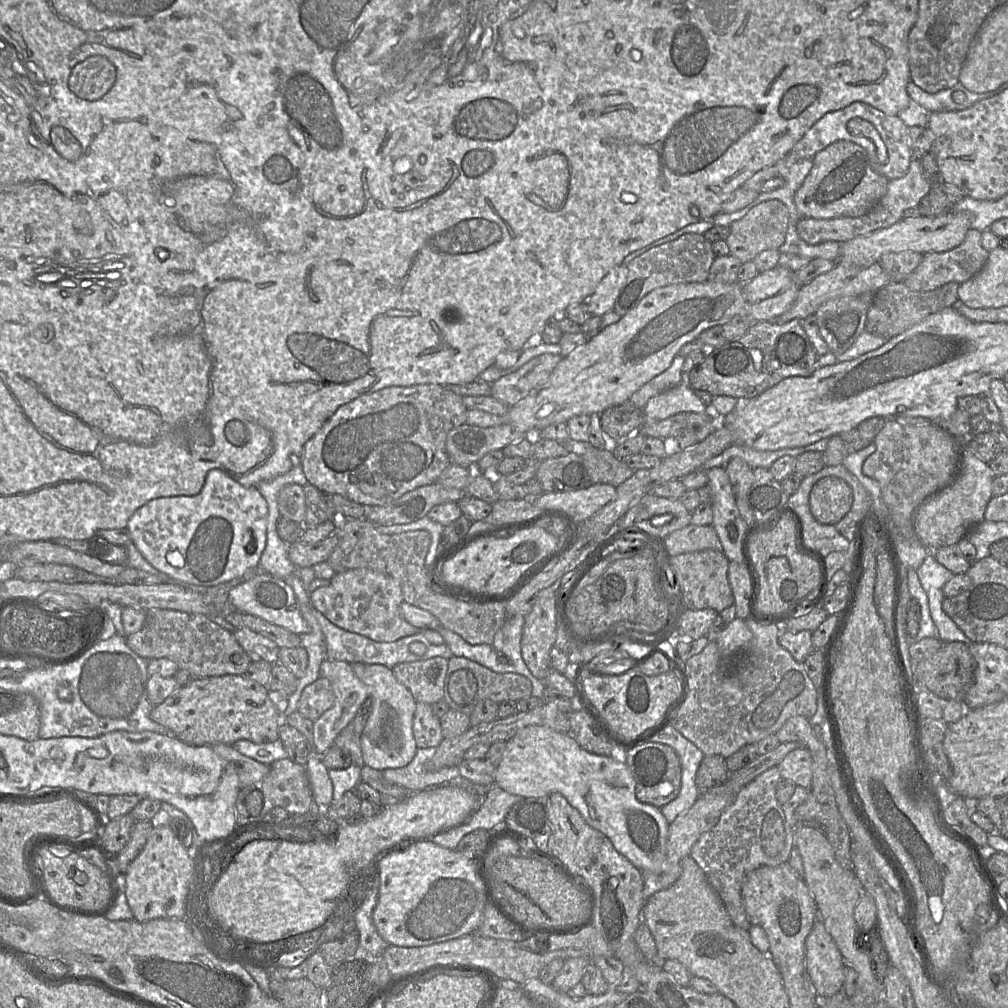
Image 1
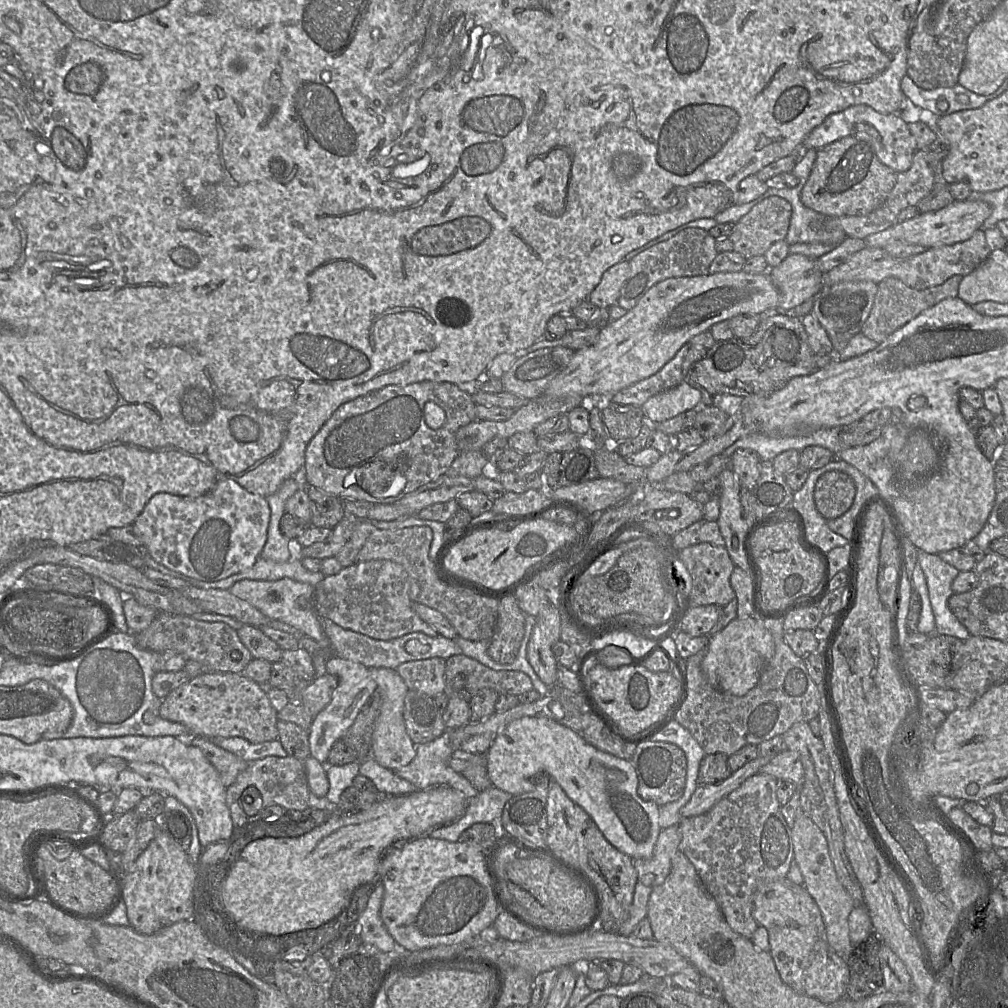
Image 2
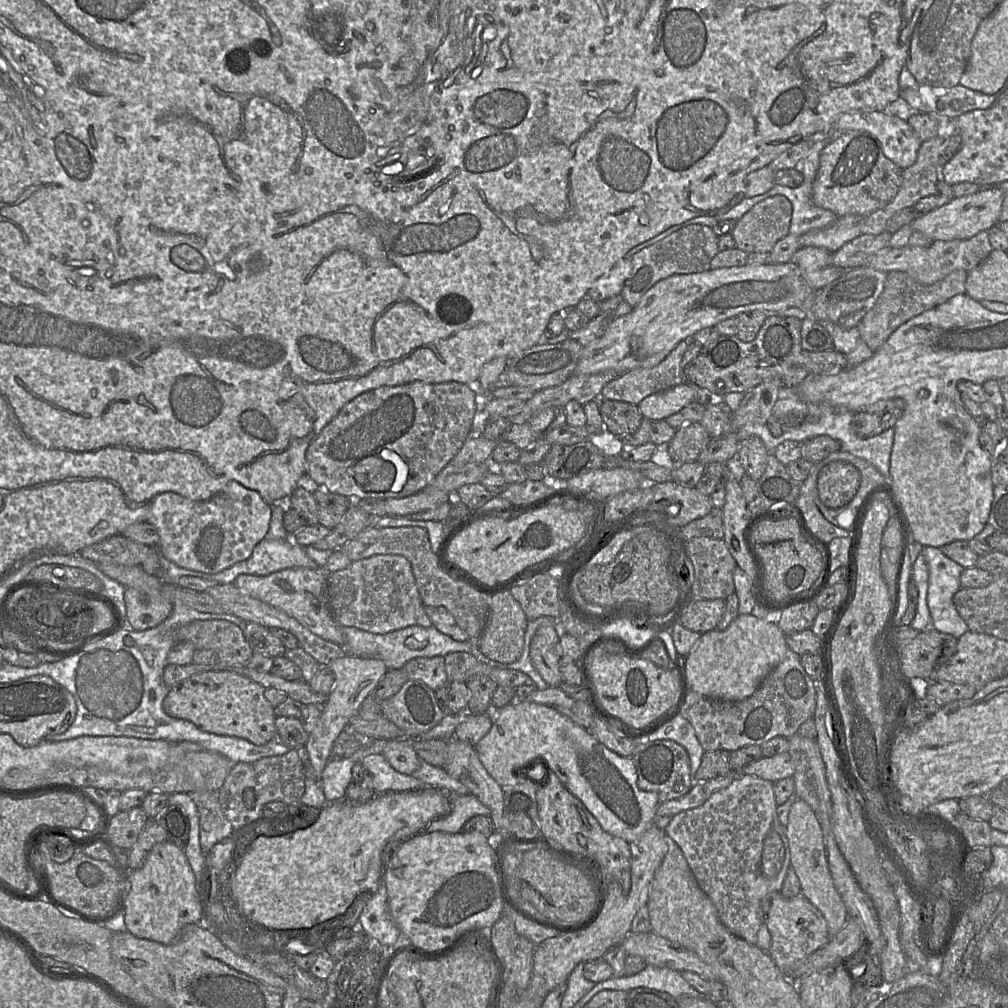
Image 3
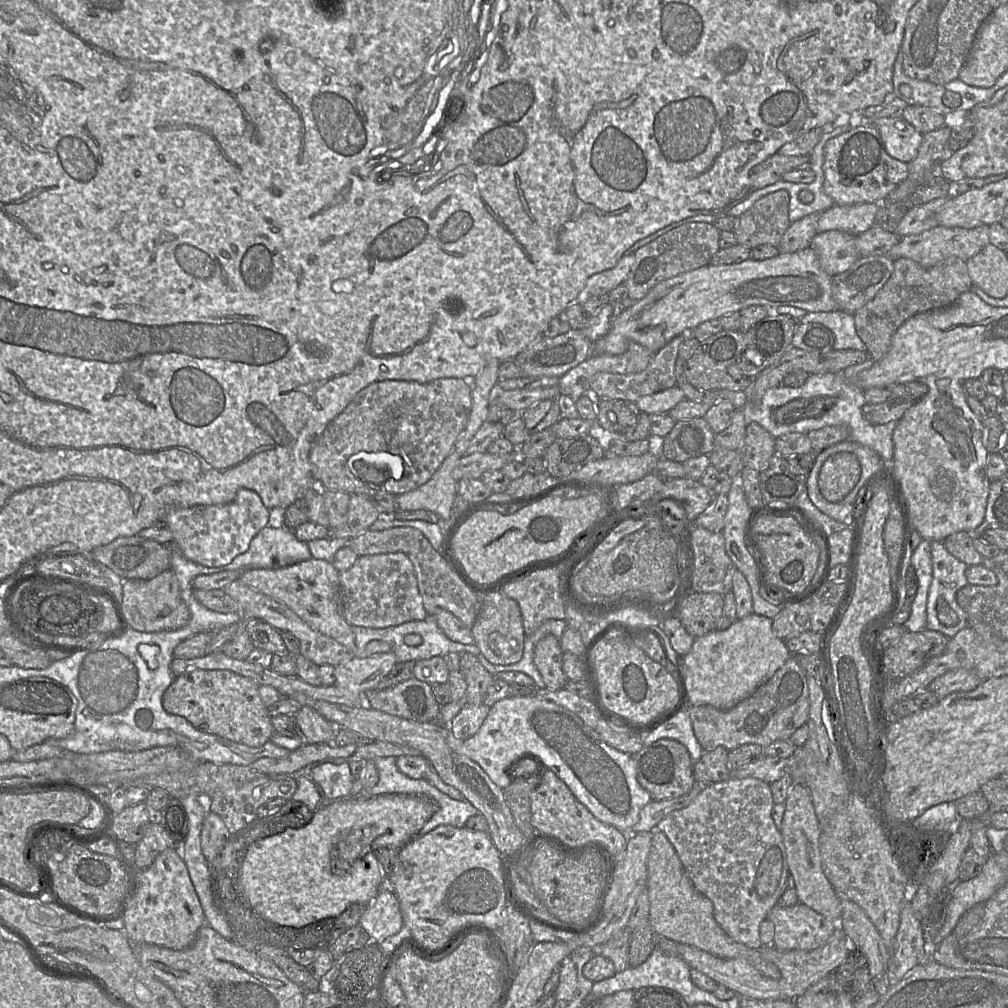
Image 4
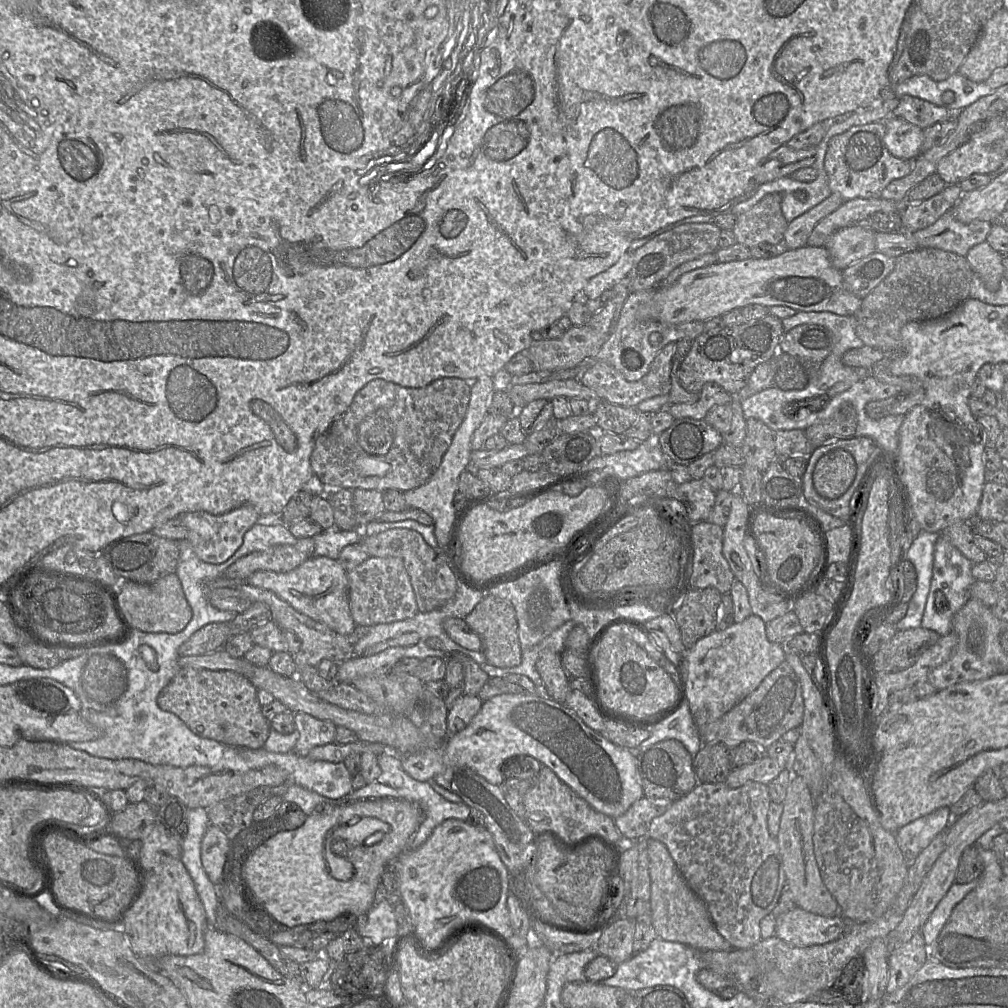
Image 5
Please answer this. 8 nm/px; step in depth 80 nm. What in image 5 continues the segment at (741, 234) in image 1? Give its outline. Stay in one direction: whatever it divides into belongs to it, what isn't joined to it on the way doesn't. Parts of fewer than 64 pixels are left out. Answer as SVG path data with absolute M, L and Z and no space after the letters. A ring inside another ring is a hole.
M771 193L738 215L732 229L737 243L748 248L760 243L782 245L789 223L783 216L781 201L781 194Z

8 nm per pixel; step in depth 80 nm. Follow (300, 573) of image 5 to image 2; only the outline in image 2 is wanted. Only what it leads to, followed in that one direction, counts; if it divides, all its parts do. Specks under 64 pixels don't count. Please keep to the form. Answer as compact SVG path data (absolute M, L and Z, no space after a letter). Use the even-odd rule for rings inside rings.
M290 578L276 581L242 579L237 581L229 591L236 597L247 601L269 618L287 623L316 641L327 639L323 621L315 608L315 587Z

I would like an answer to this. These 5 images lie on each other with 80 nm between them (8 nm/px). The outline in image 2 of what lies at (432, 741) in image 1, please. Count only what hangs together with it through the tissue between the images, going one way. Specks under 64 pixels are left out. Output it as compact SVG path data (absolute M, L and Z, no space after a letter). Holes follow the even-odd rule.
M408 690L405 696L403 718L415 745L430 742L446 731L443 712L436 706L435 699L416 690Z

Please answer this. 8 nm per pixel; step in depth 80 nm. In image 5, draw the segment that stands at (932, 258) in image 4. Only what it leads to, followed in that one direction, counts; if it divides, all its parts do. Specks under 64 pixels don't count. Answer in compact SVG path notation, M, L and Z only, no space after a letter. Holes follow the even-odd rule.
M948 211L930 226L914 232L913 238L919 248L938 248L966 257L970 248L986 241L992 225L983 220L963 223Z

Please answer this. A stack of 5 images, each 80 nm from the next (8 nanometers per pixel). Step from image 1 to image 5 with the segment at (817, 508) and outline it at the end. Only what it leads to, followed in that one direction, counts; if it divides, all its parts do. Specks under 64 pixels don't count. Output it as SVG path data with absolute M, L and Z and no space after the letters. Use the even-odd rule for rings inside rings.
M834 449L824 454L813 471L817 493L829 500L840 498L856 477L856 462L846 450Z

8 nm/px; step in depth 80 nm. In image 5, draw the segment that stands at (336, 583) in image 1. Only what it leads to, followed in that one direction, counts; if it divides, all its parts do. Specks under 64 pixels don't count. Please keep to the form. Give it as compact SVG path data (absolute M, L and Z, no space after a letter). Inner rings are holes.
M368 557L348 571L349 605L356 625L373 626L414 616L419 610L403 561L397 557Z

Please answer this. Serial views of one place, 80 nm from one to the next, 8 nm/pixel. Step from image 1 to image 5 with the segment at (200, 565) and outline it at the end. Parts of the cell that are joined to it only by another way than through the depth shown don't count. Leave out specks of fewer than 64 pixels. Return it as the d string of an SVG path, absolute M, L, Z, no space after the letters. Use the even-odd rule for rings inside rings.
M245 504L221 515L207 512L190 512L177 516L187 529L186 540L189 541L197 557L211 564L221 564L227 561L243 543L245 533L257 523L260 517L258 511Z

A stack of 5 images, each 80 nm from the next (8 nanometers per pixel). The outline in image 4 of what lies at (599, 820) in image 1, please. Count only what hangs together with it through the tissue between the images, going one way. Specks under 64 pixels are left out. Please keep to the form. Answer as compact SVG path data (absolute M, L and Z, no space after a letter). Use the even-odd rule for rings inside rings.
M510 695L492 705L477 733L463 741L463 753L479 764L501 789L511 783L512 778L509 773L513 773L513 770L518 770L526 764L539 762L553 771L595 818L624 833L631 832L639 819L641 809L652 801L650 794L640 786L636 779L633 755L609 746L595 729L588 727L575 713L535 695Z

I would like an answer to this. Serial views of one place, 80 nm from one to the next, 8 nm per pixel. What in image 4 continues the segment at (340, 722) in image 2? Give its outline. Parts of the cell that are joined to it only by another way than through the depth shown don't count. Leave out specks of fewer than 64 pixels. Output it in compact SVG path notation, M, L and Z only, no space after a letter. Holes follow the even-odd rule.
M393 652L375 654L367 658L353 656L351 659L335 666L335 686L345 688L353 694L363 696L367 691L377 689L379 682L391 671L397 663Z

